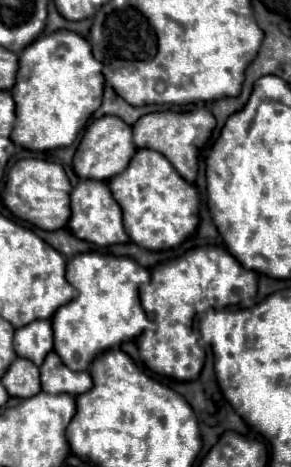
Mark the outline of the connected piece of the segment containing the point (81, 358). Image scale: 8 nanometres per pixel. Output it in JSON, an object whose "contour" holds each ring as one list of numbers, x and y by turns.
{"contour":[[78,254,66,266,66,278,78,290,78,298,56,310,52,318,54,352,70,370,88,370,90,362,104,350,138,338,148,328,140,306,138,288,150,280,150,272,132,258,112,254]]}

